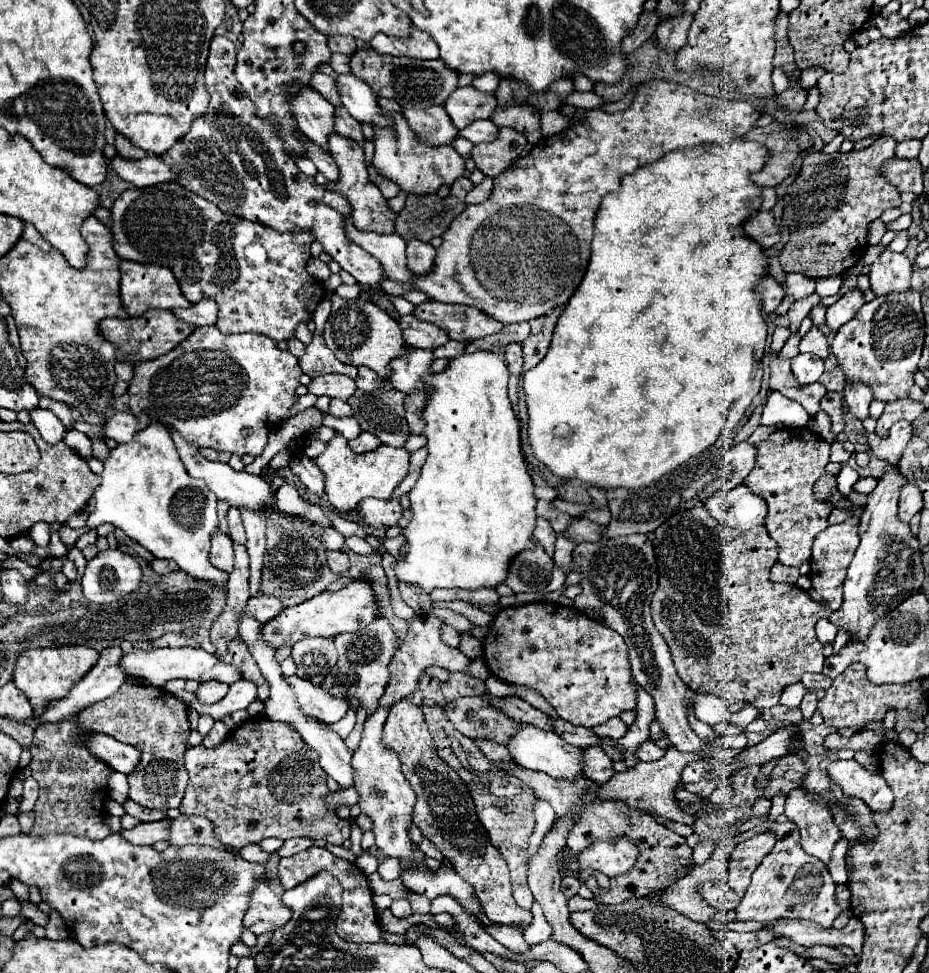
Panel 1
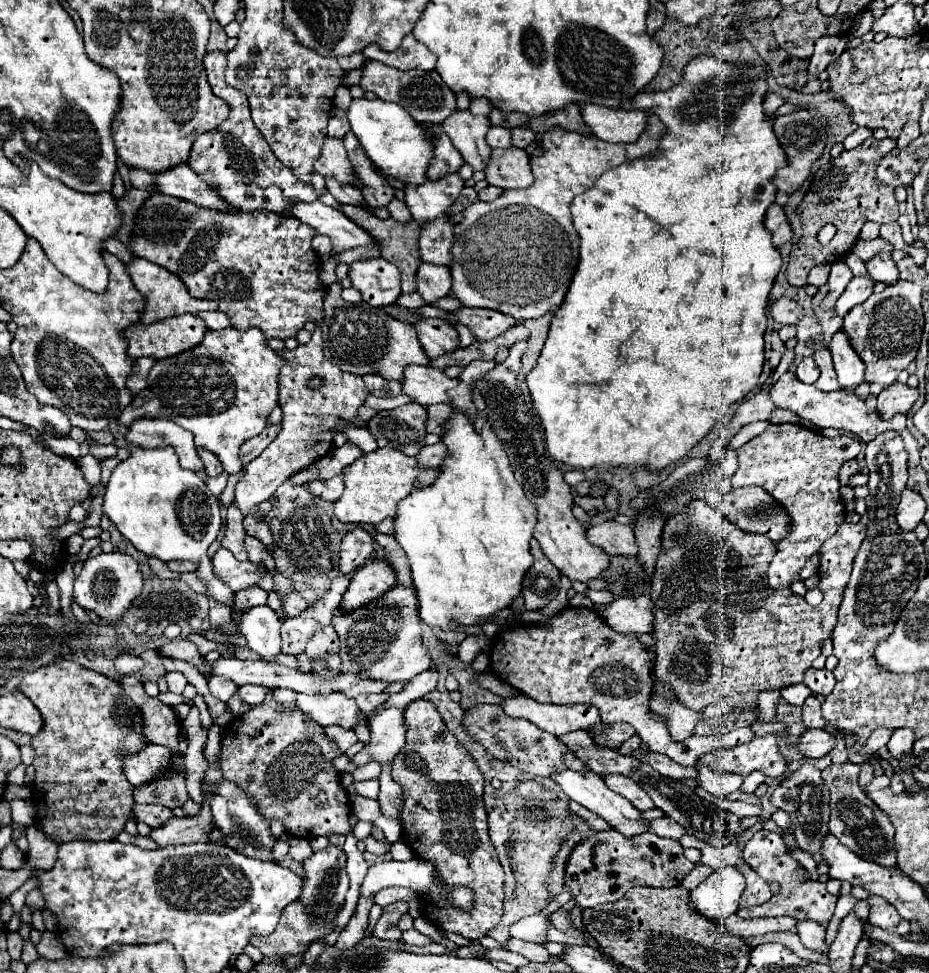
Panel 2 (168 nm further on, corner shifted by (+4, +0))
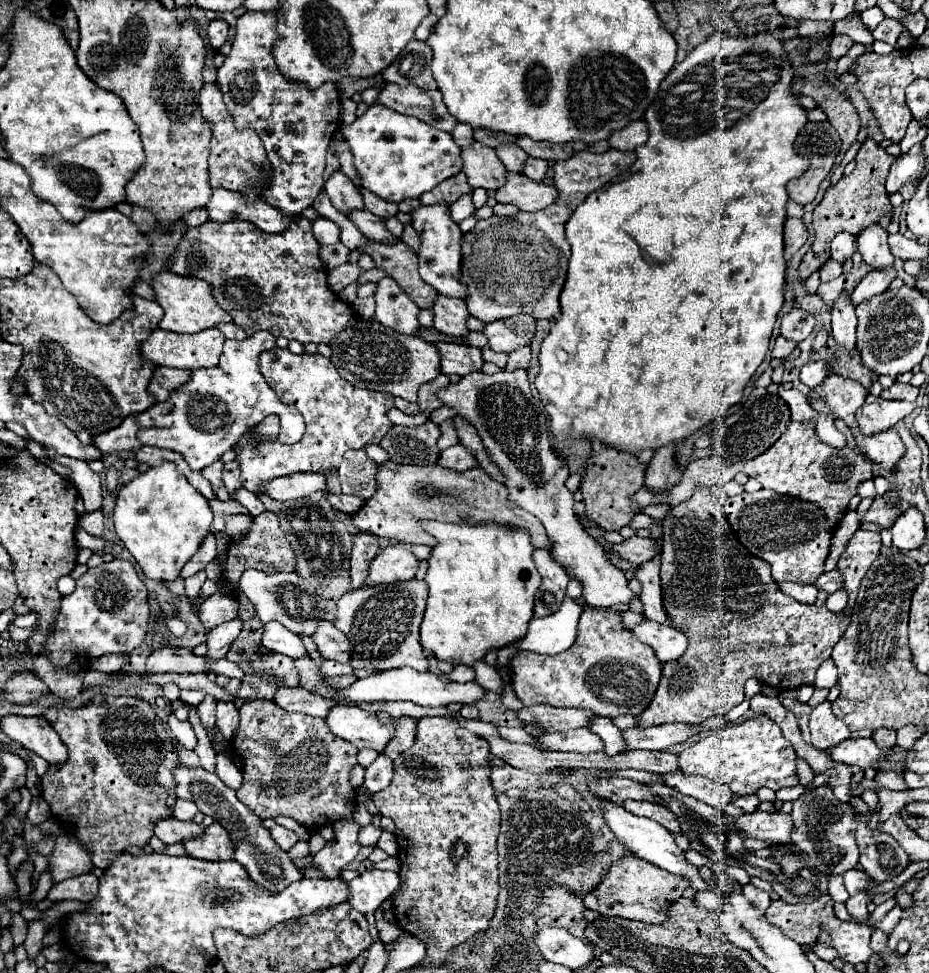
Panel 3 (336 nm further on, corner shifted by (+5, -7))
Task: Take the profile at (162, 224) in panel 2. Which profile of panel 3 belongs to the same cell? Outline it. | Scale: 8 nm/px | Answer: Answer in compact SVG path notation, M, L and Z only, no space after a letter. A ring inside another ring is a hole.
M233 218L227 222L205 222L203 226L189 228L169 264L169 270L181 276L195 276L207 280L213 286L217 304L227 310L237 326L247 334L269 330L275 338L285 336L301 344L331 344L339 330L345 330L355 322L353 306L339 300L327 286L327 270L319 260L319 242L313 236L311 222L307 218L291 218L291 226L279 234L261 232L253 222Z

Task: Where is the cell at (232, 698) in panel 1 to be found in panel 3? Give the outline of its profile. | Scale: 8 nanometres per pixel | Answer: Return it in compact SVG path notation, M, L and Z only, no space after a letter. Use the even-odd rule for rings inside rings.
M279 688L275 694L275 704L287 712L303 712L311 716L327 716L327 710L335 706L335 702L307 692L305 688Z

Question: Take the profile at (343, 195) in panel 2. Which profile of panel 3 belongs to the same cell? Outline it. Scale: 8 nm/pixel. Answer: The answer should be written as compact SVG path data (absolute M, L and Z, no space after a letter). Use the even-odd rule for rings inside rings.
M355 210L349 214L349 220L373 242L397 242L397 238L385 228L385 222L381 218L375 218L375 214L371 214L369 210Z

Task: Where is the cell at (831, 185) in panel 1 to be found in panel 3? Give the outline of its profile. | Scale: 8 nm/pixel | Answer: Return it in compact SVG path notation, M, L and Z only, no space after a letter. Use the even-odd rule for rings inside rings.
M867 138L867 142L857 152L855 172L849 176L843 176L837 186L831 186L825 192L823 200L819 202L819 206L813 212L815 242L799 266L799 276L803 280L807 280L813 272L817 272L831 258L829 244L835 234L849 232L849 234L857 236L871 222L879 222L881 214L893 212L893 206L889 204L889 194L885 190L885 180L887 180L887 174L889 174L889 168L893 162L895 162L895 158L891 154L887 154L873 138Z

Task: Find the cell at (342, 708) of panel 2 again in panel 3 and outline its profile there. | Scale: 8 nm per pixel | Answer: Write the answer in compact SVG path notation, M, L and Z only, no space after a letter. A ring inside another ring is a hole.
M335 706L325 720L335 736L355 744L359 750L373 748L383 752L383 748L395 736L393 722L389 726L381 724L377 714L363 712L355 706Z

